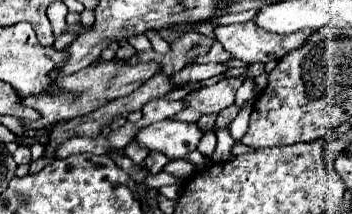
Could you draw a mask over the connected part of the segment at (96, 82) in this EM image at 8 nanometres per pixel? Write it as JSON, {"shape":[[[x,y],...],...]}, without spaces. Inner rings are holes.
{"shape":[[[109,60],[109,62],[95,64],[91,68],[83,68],[75,74],[71,74],[71,76],[63,76],[55,82],[55,86],[57,86],[55,94],[43,94],[41,98],[25,98],[23,100],[25,106],[37,108],[41,112],[39,120],[23,122],[23,126],[39,130],[43,126],[49,126],[49,124],[55,124],[55,122],[61,122],[61,120],[71,120],[71,118],[89,114],[109,100],[115,100],[119,96],[127,96],[127,94],[135,92],[145,80],[149,80],[157,72],[161,72],[161,66],[153,60],[151,62],[137,62],[133,66],[127,64],[125,60]]]}

